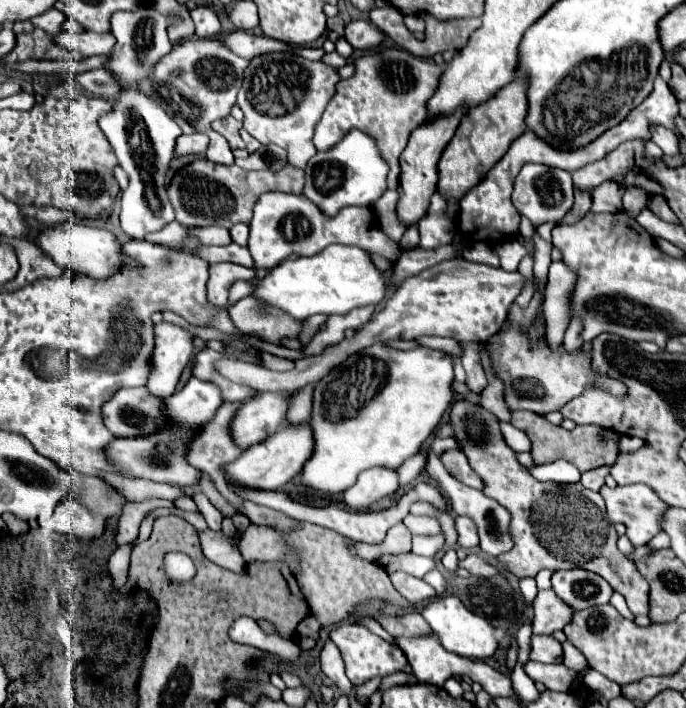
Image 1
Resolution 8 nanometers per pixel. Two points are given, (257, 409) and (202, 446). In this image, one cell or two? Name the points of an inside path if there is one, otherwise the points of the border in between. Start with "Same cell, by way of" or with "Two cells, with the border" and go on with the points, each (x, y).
Two cells, with the border (240, 404), (240, 407), (229, 423), (228, 430), (233, 443), (242, 450)

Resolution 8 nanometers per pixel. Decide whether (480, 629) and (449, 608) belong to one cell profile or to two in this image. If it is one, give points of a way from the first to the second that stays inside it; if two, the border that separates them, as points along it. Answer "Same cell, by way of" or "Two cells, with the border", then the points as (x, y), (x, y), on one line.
Same cell, by way of (463, 625)

